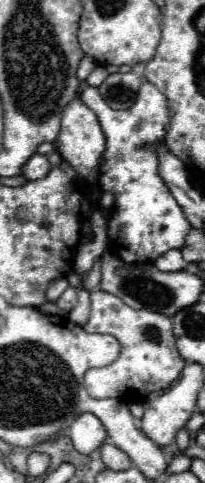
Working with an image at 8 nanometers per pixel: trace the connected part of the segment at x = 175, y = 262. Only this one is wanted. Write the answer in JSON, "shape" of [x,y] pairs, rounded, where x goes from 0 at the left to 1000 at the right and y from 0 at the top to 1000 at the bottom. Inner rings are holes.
{"shape":[[[829,516],[820,524],[780,528],[751,549],[780,557],[780,561],[888,561],[907,553],[898,536],[888,536],[888,524],[868,516]]]}

